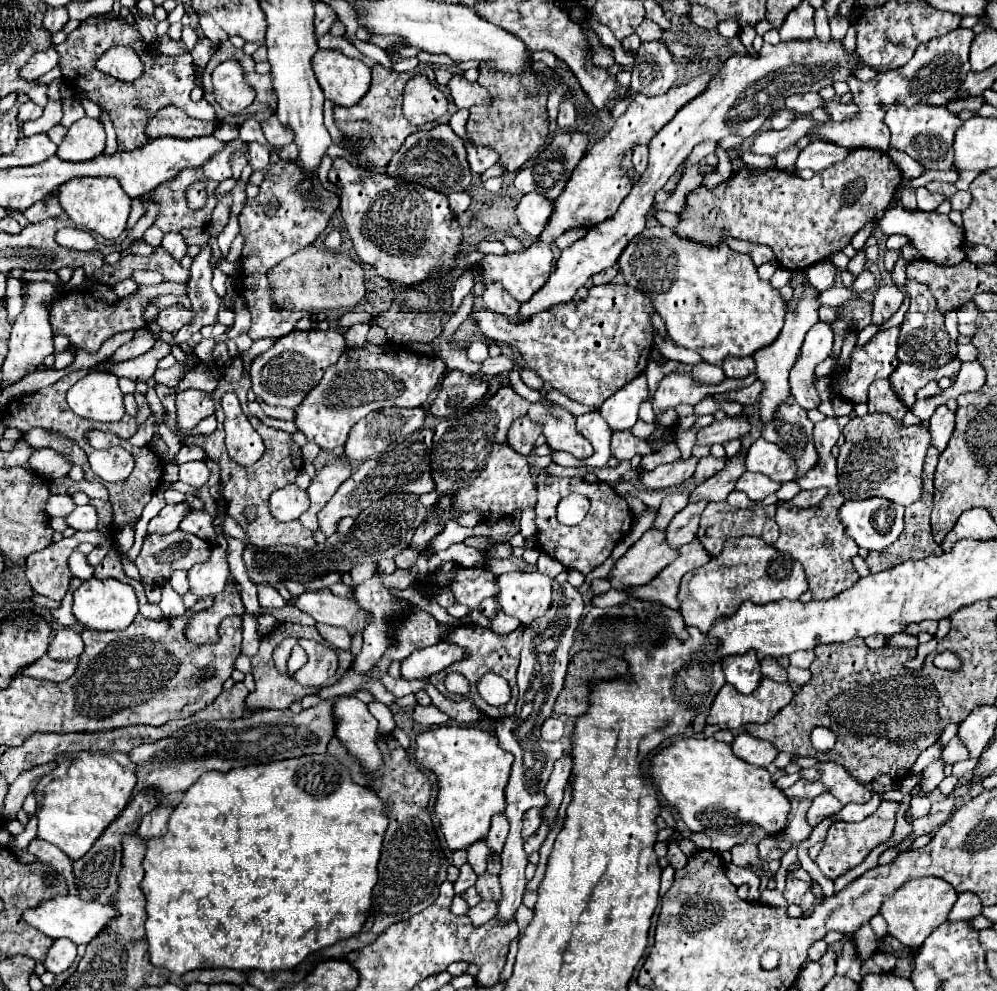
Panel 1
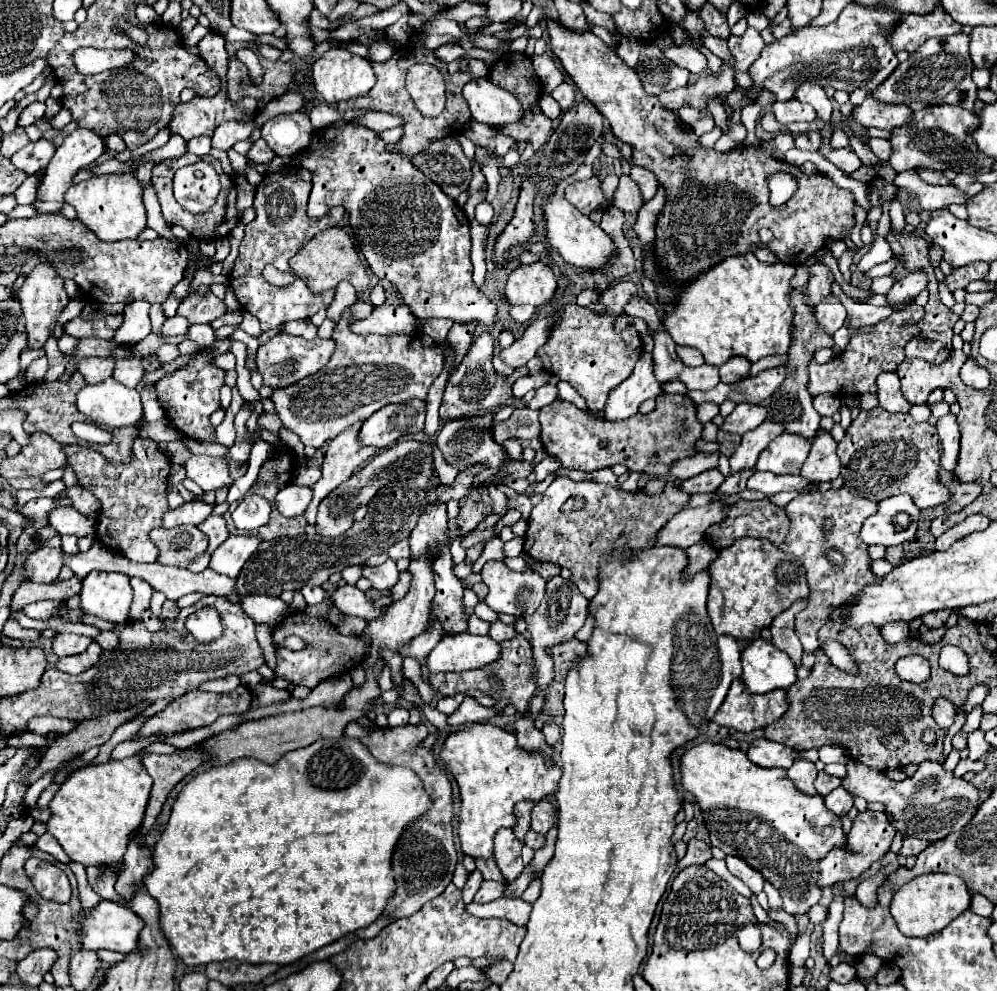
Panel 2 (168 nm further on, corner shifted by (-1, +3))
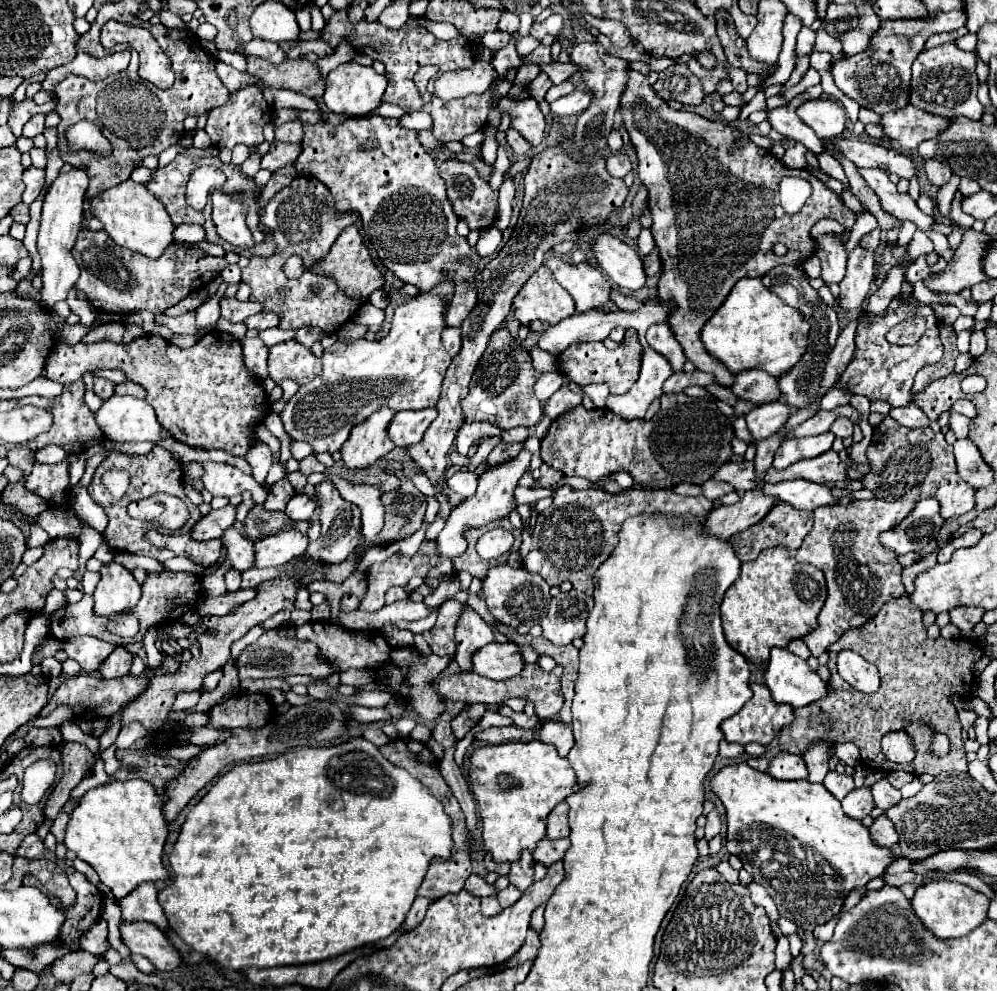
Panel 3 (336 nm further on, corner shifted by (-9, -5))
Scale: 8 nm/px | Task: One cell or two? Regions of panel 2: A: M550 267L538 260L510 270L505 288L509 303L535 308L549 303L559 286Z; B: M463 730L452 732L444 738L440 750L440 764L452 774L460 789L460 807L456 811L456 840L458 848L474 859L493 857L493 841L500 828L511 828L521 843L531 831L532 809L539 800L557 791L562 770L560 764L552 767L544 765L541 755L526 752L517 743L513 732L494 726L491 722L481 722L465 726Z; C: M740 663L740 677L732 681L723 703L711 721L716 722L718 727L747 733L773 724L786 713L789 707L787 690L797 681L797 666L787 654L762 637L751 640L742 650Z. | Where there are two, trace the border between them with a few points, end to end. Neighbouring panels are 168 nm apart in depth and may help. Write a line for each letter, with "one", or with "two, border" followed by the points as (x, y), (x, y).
A: one
B: two, border (537, 802), (524, 799), (514, 806), (515, 824), (512, 828)
C: two, border (739, 678), (745, 688), (751, 693), (763, 693), (777, 688), (783, 688), (786, 691)

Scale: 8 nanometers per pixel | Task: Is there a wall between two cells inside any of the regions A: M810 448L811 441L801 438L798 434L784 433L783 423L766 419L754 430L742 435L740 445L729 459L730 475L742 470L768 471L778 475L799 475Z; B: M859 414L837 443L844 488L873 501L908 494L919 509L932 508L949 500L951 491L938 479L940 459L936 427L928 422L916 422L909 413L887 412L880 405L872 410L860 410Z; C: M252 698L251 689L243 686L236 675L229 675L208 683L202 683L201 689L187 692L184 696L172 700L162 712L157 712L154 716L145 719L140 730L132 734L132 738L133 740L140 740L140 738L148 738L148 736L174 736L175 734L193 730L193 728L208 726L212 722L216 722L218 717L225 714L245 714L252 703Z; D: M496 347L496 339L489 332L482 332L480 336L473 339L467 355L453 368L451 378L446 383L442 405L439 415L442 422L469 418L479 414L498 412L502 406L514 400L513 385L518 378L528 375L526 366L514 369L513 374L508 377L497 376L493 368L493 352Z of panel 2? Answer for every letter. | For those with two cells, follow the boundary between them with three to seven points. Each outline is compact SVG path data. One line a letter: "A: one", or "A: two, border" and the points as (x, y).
A: two, border (783, 433), (780, 433), (758, 455), (754, 466), (755, 469)
B: one
C: two, border (240, 683), (227, 692), (200, 690)
D: one

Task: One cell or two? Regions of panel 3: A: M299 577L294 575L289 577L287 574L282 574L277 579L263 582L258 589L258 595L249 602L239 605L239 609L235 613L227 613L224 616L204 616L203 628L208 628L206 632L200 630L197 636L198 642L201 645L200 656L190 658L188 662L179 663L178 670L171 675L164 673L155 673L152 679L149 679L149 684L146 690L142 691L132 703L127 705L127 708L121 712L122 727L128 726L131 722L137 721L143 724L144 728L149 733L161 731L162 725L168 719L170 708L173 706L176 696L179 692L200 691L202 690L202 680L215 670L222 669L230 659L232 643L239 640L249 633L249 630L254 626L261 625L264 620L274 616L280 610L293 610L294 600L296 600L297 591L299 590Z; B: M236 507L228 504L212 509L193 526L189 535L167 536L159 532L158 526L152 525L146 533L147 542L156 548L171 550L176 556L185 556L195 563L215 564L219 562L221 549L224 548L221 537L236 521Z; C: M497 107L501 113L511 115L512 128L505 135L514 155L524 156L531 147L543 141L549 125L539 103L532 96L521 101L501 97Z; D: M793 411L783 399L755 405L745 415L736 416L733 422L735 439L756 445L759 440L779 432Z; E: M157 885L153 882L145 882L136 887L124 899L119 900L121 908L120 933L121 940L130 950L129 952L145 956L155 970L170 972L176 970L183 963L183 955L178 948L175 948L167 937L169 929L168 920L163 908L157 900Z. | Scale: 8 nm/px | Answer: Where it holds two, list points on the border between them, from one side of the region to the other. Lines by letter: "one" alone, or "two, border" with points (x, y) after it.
A: one
B: two, border (189, 534), (199, 540), (213, 539), (215, 537), (220, 539)
C: two, border (512, 128), (522, 136), (531, 146)
D: two, border (744, 415), (745, 424), (753, 442)
E: two, border (121, 923), (136, 920), (151, 921), (165, 932)

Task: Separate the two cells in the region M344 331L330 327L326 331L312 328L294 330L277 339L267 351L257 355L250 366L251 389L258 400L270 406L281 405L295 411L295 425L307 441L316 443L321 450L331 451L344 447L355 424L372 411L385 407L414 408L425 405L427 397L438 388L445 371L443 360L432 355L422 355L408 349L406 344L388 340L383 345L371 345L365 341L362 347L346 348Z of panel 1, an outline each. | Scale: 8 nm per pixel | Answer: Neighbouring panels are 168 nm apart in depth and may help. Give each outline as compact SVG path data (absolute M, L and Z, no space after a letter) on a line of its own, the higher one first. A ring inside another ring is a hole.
M330 327L326 331L312 328L294 330L277 339L275 345L257 355L250 366L251 389L258 400L270 406L296 409L311 388L320 383L327 368L337 363L345 351L347 345L343 334L344 331L337 327Z
M391 340L383 345L371 345L365 341L362 347L345 348L337 363L327 368L320 383L316 383L294 409L295 425L307 437L307 441L316 443L321 450L344 447L351 428L372 411L380 411L385 407L414 408L425 405L429 394L438 388L444 371L445 365L439 357L418 354L408 349L406 344L393 343Z

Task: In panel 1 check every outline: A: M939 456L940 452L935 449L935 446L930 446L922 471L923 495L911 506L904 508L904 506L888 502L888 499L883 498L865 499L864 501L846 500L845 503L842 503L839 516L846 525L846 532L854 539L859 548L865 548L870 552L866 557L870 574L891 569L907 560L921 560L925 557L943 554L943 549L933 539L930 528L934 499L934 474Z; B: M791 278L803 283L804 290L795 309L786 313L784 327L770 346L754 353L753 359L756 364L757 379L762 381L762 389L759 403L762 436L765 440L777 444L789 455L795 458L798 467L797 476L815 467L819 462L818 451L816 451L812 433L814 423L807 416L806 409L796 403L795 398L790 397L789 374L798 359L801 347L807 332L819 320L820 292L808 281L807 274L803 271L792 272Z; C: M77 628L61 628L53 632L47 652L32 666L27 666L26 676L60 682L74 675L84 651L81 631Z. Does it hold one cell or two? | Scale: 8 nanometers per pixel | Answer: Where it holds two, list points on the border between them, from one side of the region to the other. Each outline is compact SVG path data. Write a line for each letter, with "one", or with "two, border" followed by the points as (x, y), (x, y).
A: two, border (905, 508), (903, 512), (903, 527), (893, 544), (882, 550), (869, 551)
B: two, border (789, 397), (785, 398), (775, 408), (772, 418), (762, 426)
C: two, border (46, 655), (57, 660), (79, 658)

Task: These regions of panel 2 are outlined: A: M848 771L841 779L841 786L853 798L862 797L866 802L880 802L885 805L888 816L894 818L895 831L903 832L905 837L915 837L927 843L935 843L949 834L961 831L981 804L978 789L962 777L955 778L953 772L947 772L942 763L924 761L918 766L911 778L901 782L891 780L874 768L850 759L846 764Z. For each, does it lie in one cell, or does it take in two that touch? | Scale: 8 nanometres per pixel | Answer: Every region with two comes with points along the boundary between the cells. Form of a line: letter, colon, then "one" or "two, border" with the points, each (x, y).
A: one

